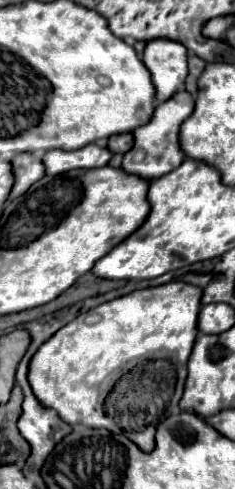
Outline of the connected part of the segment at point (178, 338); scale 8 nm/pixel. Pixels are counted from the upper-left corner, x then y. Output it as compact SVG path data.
M173 281L159 287L137 289L129 295L107 301L99 307L81 313L65 329L59 329L29 363L29 385L35 397L57 411L69 425L85 425L91 429L107 429L123 433L141 451L149 453L155 447L155 429L163 421L169 401L179 401L187 379L187 359L197 337L197 315L201 307L201 289Z

